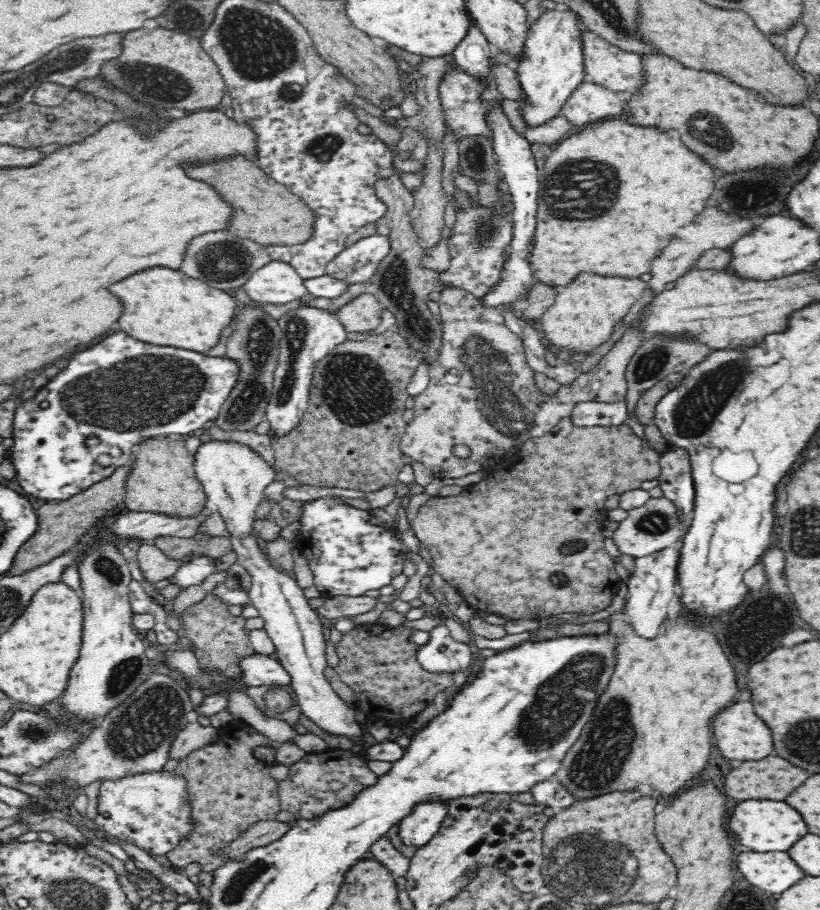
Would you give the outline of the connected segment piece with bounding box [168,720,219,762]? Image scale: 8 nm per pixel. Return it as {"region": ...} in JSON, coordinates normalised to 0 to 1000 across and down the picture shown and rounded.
{"region":[[[237,791],[215,807],[205,826],[205,834],[220,837],[233,826],[266,814],[267,803],[263,799],[249,799]]]}

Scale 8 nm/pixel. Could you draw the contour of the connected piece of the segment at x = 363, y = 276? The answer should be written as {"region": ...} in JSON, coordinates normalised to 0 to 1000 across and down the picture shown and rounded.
{"region":[[[457,256],[438,263],[411,279],[398,291],[398,299],[426,313],[446,311],[474,277],[476,263],[468,257]]]}

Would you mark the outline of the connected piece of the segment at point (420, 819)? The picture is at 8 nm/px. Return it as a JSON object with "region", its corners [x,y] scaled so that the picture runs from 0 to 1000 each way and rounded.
{"region":[[[510,882],[487,905],[487,919],[495,930],[507,933],[523,926],[544,899],[545,882]]]}

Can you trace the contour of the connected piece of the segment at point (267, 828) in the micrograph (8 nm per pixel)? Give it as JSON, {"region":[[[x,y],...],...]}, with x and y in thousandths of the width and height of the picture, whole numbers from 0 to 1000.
{"region":[[[328,901],[310,904],[295,919],[282,925],[272,934],[272,938],[285,945],[293,944],[307,932],[321,931],[339,923],[355,908],[354,902]]]}

